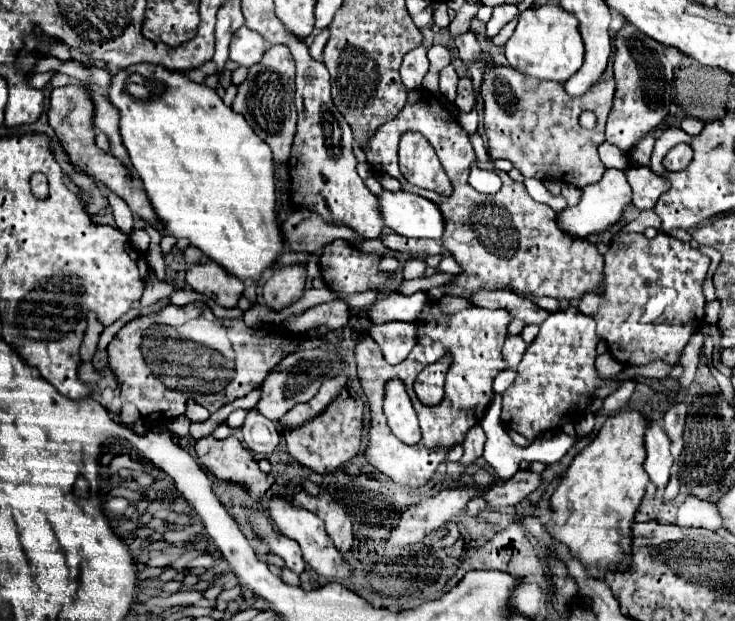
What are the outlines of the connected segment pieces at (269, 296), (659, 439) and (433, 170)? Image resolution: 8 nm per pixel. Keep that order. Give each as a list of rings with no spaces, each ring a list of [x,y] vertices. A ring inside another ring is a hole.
[[[305,266],[275,268],[263,286],[263,300],[271,310],[283,310],[303,296],[307,270]]]
[[[655,422],[649,424],[649,428],[645,432],[645,442],[647,442],[645,470],[657,488],[665,488],[669,482],[671,466],[673,466],[673,456],[669,452],[671,442],[669,442],[667,434]]]
[[[405,132],[399,144],[399,166],[405,178],[427,190],[451,194],[451,182],[433,150],[433,146],[417,132]]]

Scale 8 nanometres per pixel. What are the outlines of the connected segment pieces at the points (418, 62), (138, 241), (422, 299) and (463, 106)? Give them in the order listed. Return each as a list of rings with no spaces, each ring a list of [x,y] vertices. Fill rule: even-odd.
[[[423,46],[411,50],[403,58],[403,66],[401,66],[401,78],[403,78],[403,84],[407,86],[407,90],[421,88],[421,82],[423,82],[427,70],[429,70],[427,50]]]
[[[137,230],[131,234],[131,242],[139,252],[147,252],[149,248],[149,234],[145,230]]]
[[[415,292],[411,296],[389,294],[377,300],[371,308],[367,308],[367,314],[373,320],[373,324],[383,324],[393,320],[415,322],[427,304],[429,304],[429,298],[425,292]]]
[[[461,78],[461,80],[459,80],[455,106],[457,106],[461,112],[471,112],[471,108],[475,106],[475,92],[473,92],[473,86],[471,86],[471,80],[469,80],[469,78]]]

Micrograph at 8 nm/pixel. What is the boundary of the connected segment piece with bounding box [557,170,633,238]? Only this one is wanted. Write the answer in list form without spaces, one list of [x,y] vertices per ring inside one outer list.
[[[605,170],[603,178],[599,182],[583,186],[581,192],[583,194],[581,194],[579,204],[573,208],[567,208],[557,217],[561,230],[573,238],[585,238],[587,234],[599,234],[599,232],[609,230],[623,218],[625,208],[631,206],[631,200],[633,200],[633,192],[631,192],[631,186],[629,186],[623,170]]]

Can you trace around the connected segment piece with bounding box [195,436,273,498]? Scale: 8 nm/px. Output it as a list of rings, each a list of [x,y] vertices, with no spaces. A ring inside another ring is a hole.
[[[205,436],[195,444],[199,462],[217,478],[233,480],[245,484],[253,498],[259,498],[273,484],[273,476],[265,474],[257,466],[257,458],[251,450],[245,450],[243,444],[229,436],[225,440],[217,440],[213,436]]]

